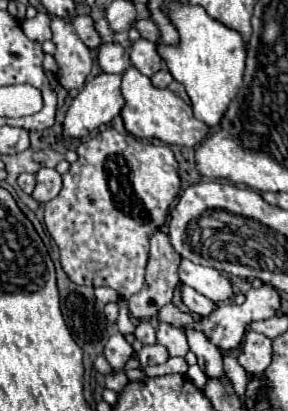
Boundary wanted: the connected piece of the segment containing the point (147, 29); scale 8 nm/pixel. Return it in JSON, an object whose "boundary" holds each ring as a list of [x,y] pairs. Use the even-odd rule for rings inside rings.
{"boundary":[[[138,20],[136,22],[136,30],[140,32],[142,38],[152,40],[154,44],[158,42],[158,28],[156,28],[156,24],[152,20]]]}

